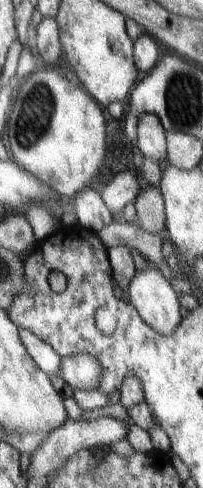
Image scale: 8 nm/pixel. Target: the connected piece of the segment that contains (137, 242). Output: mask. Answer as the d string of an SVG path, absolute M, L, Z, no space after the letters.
M112 220L108 226L100 228L94 236L100 240L100 244L105 249L116 246L126 246L126 248L137 250L146 262L150 262L166 278L172 278L173 271L169 264L162 260L160 254L161 240L158 235L144 232L133 223L116 222Z

